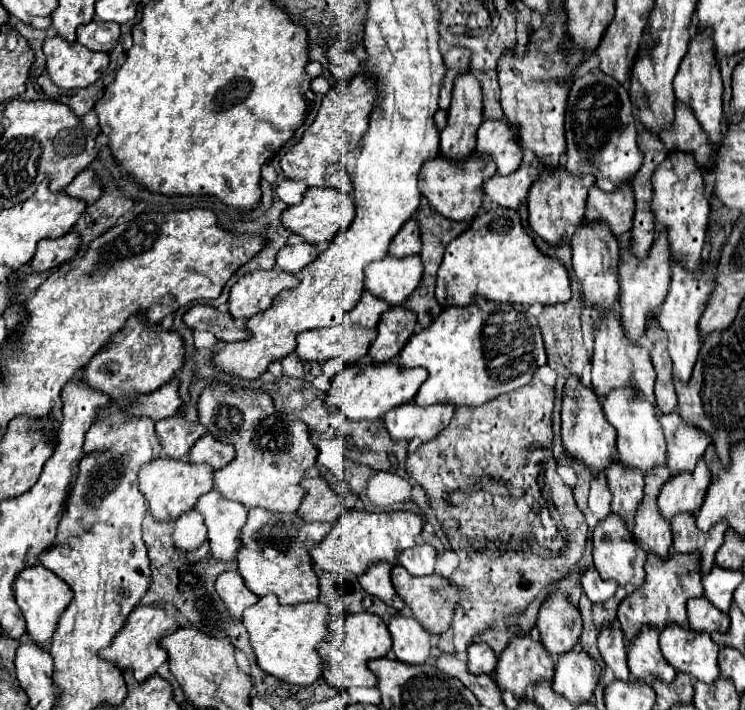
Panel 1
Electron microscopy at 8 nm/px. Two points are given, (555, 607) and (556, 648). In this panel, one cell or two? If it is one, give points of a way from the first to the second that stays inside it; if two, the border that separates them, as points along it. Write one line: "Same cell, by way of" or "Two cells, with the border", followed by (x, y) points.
Same cell, by way of (555, 626)

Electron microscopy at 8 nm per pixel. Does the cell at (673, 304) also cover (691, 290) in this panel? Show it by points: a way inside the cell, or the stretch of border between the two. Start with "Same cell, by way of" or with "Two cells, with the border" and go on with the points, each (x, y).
Same cell, by way of (690, 306)

